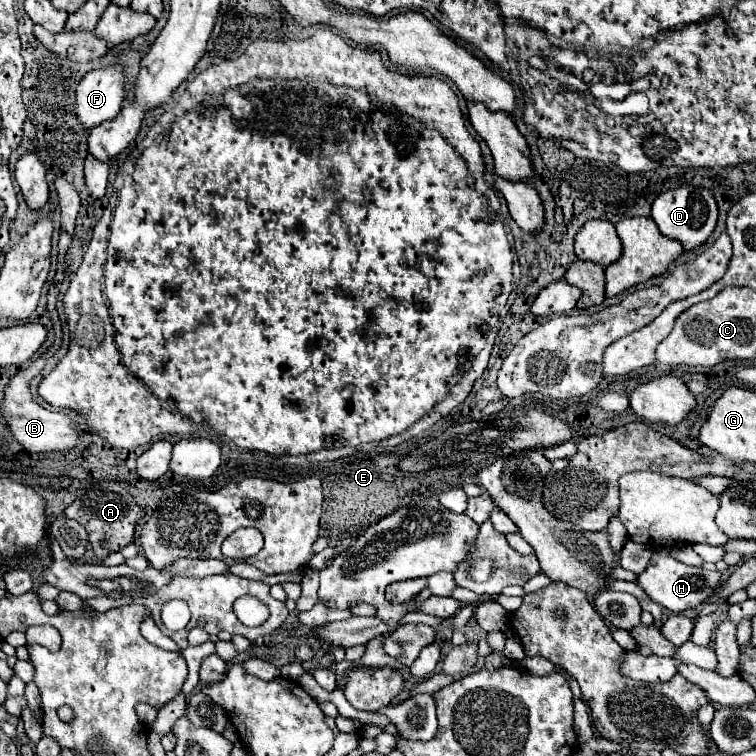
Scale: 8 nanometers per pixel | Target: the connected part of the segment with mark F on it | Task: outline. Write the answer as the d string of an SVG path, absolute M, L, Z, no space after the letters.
M122 66L88 72L76 88L76 118L84 128L112 120L124 102Z

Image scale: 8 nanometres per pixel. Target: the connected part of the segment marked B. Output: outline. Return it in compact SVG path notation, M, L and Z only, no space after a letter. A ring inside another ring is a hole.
M56 332L52 346L48 348L46 354L42 354L36 362L32 362L26 370L18 372L16 376L10 378L8 386L4 388L4 402L2 402L2 416L14 436L14 440L28 452L50 452L50 450L66 450L66 448L74 448L80 440L80 434L76 432L76 424L70 420L70 416L66 416L64 412L54 412L54 410L46 410L42 408L30 394L30 380L32 376L40 374L44 368L44 360L48 356L52 356L62 344L62 332Z

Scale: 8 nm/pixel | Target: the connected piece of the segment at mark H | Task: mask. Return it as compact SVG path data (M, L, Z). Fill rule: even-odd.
M652 552L648 568L638 576L638 584L644 588L644 592L660 606L668 608L674 614L682 614L686 610L692 610L706 602L720 586L722 586L722 574L718 570L706 570L700 566L686 566L678 560L674 560L666 552Z

